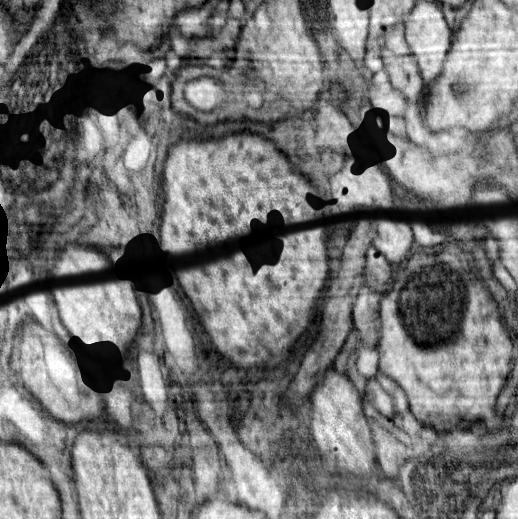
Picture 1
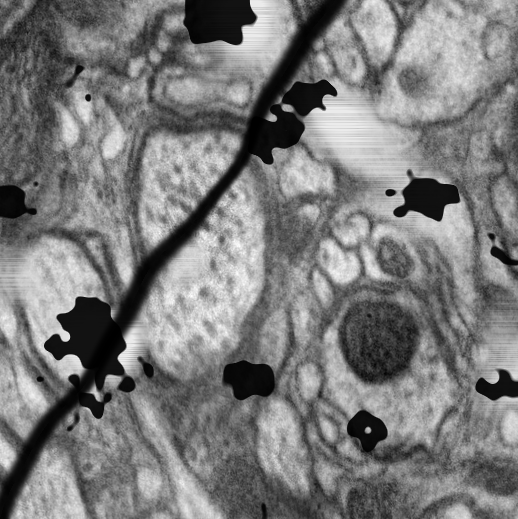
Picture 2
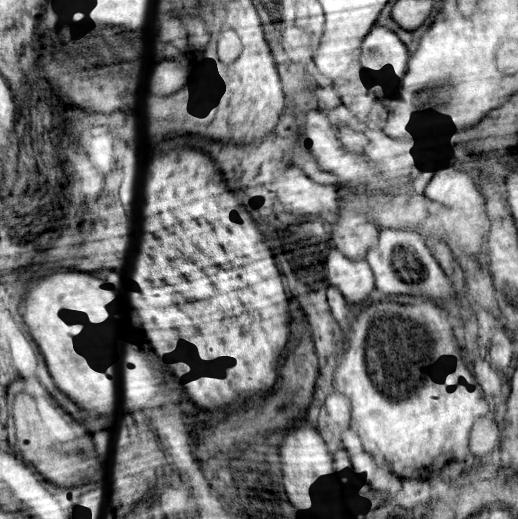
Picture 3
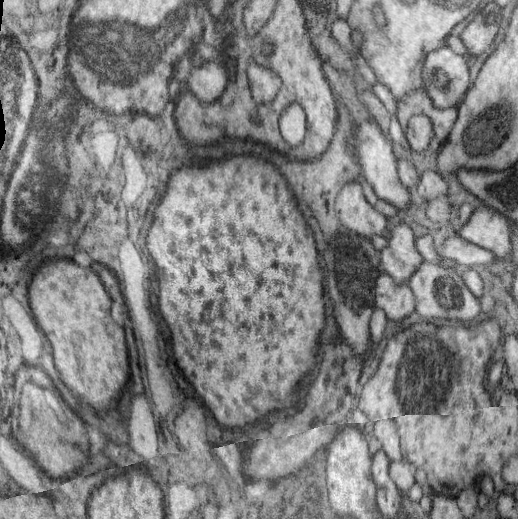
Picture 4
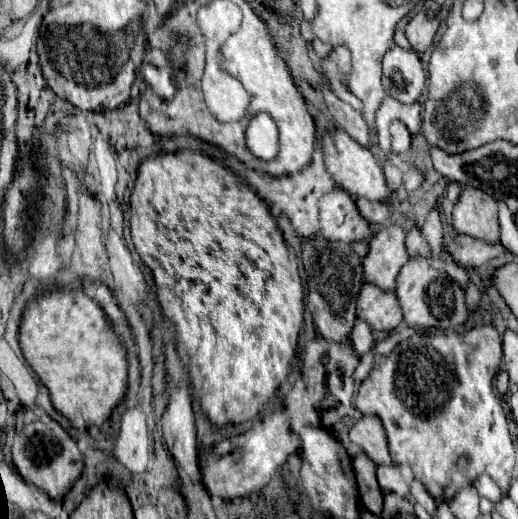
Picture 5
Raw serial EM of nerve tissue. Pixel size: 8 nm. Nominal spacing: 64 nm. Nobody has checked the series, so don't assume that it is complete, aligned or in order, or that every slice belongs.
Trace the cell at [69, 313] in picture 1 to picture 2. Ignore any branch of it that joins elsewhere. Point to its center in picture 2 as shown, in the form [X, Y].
[61, 293]

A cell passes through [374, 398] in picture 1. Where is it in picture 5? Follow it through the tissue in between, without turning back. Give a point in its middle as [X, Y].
[394, 479]

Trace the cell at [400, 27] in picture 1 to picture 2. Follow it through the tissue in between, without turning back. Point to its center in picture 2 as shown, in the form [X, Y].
[340, 32]

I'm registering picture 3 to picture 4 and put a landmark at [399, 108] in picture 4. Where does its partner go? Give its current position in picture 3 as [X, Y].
[342, 92]

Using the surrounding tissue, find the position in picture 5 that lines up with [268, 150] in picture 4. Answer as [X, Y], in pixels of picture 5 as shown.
[225, 157]

